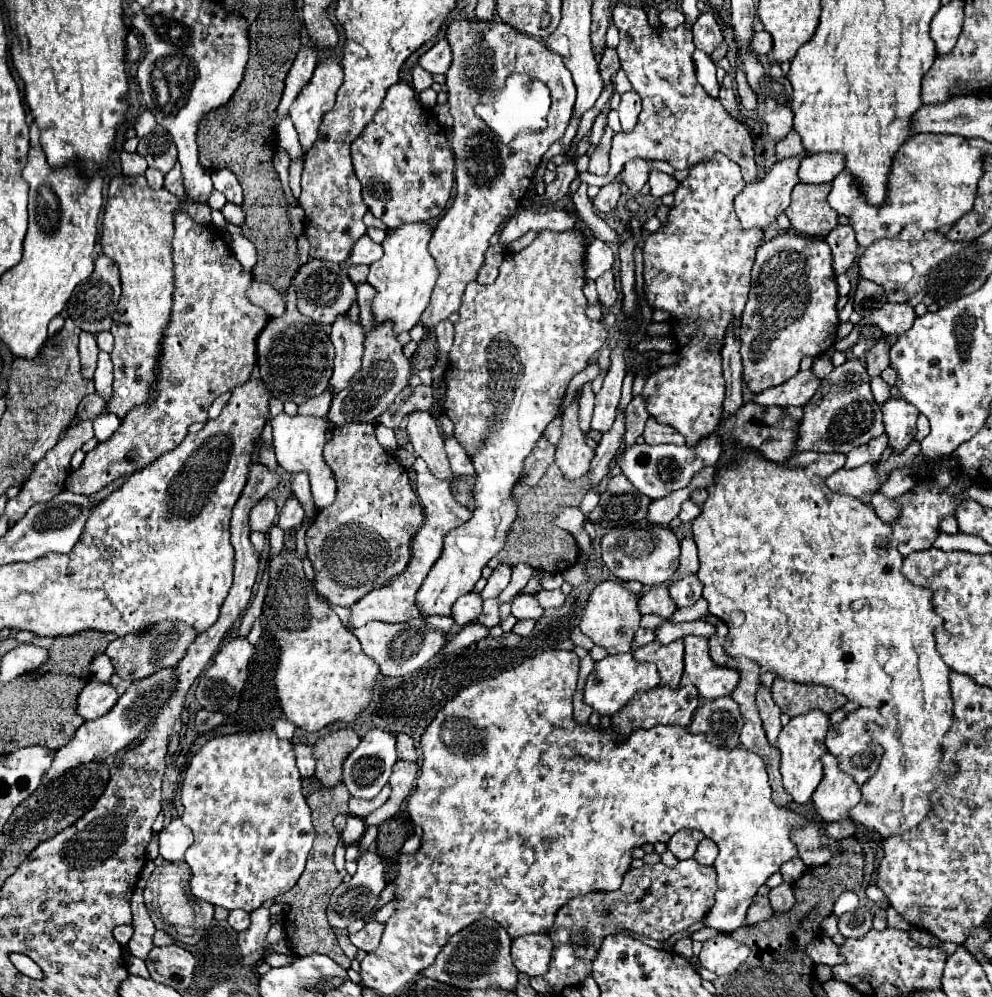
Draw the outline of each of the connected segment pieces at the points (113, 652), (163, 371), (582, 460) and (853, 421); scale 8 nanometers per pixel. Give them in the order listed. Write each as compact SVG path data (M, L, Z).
M159 622L159 624L151 626L149 630L133 632L123 638L113 640L107 646L105 654L111 658L115 674L119 678L141 680L141 678L147 678L147 676L159 672L161 668L173 668L179 662L179 658L183 658L183 654L187 652L187 646L195 640L195 636L197 636L195 628L191 628L183 622Z
M181 206L177 208L171 244L175 292L171 318L163 332L155 392L149 396L147 404L131 408L115 434L99 442L97 448L85 456L83 466L69 474L69 492L89 496L149 466L161 454L179 446L191 424L207 422L207 410L219 394L231 392L237 384L251 378L257 360L257 336L269 316L263 308L247 300L245 292L253 276L241 268L221 236L223 232L213 224L197 224Z
M577 398L563 414L563 436L555 452L555 464L567 480L577 480L587 474L595 450L585 444L583 432L577 424Z
M847 360L843 366L833 368L833 372L823 380L821 388L815 394L815 400L807 402L805 416L799 426L797 450L815 450L815 452L843 452L847 454L855 446L867 444L871 438L877 438L885 432L881 406L875 402L869 388L869 374L865 364L859 360Z

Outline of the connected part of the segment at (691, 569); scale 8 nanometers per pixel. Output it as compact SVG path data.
M693 537L684 539L681 542L679 568L673 574L671 582L673 583L685 576L696 574L698 568L698 551Z

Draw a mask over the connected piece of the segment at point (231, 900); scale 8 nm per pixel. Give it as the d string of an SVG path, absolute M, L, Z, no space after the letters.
M267 728L267 730L257 730L257 732L235 732L235 734L225 734L225 736L215 736L211 738L205 746L201 746L195 756L191 758L187 770L185 770L185 778L181 784L181 802L185 806L183 812L183 824L189 826L193 830L195 842L191 844L191 848L185 852L185 862L191 866L191 894L197 900L205 900L213 906L221 906L225 910L235 910L241 908L245 912L253 912L257 910L265 900L273 900L277 894L283 894L287 890L291 890L295 886L295 882L299 880L299 876L305 870L305 860L309 850L313 848L313 840L315 840L315 830L313 830L313 822L311 822L311 810L305 804L305 796L303 796L303 788L301 788L301 776L299 770L295 766L295 752L293 752L293 742L291 740L281 740L277 738L277 734Z

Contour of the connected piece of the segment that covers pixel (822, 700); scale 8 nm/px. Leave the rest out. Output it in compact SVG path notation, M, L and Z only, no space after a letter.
M777 678L773 682L773 700L787 716L799 716L807 714L811 710L821 710L825 714L831 714L847 704L847 698L821 684L799 684L799 682L787 682L783 678Z

